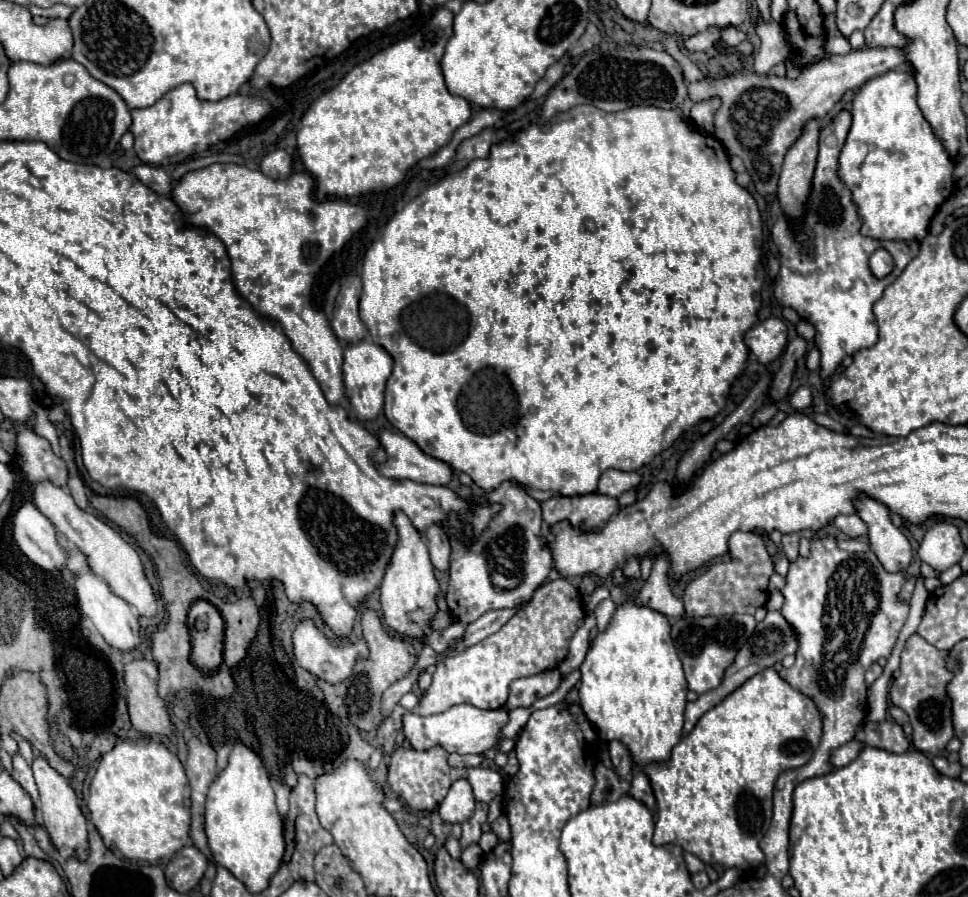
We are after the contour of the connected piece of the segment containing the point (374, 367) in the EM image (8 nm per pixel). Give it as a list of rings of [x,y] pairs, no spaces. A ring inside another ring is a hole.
[[[362,340],[358,344],[348,344],[344,350],[344,388],[348,398],[348,414],[356,422],[368,422],[378,416],[378,412],[384,406],[384,388],[386,380],[392,374],[392,356],[378,344],[370,340]]]

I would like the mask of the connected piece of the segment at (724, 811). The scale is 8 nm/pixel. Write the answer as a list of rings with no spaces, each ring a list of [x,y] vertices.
[[[774,668],[752,676],[698,720],[694,730],[672,748],[670,762],[650,764],[646,768],[658,802],[654,844],[678,844],[682,850],[702,858],[706,864],[720,866],[722,870],[762,864],[764,852],[760,850],[760,838],[770,828],[776,778],[784,770],[808,764],[820,742],[820,734],[822,716],[808,696],[788,686]]]

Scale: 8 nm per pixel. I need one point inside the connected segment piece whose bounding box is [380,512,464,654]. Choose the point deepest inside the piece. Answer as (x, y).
(409, 595)

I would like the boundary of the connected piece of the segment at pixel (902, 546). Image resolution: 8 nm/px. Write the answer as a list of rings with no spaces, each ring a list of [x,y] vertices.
[[[860,498],[856,502],[858,516],[868,524],[870,548],[882,562],[886,572],[904,572],[912,560],[908,538],[890,522],[890,512],[884,504]]]

